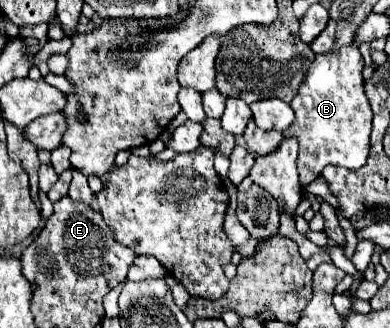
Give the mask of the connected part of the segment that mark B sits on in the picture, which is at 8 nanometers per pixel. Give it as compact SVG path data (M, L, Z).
M354 44L342 46L336 52L318 54L310 64L306 78L298 88L298 94L290 102L292 110L296 112L296 120L292 122L292 128L284 132L284 136L296 136L300 142L298 174L302 186L320 176L322 168L328 164L362 168L362 164L366 162L372 110L364 94L362 68L364 60Z

